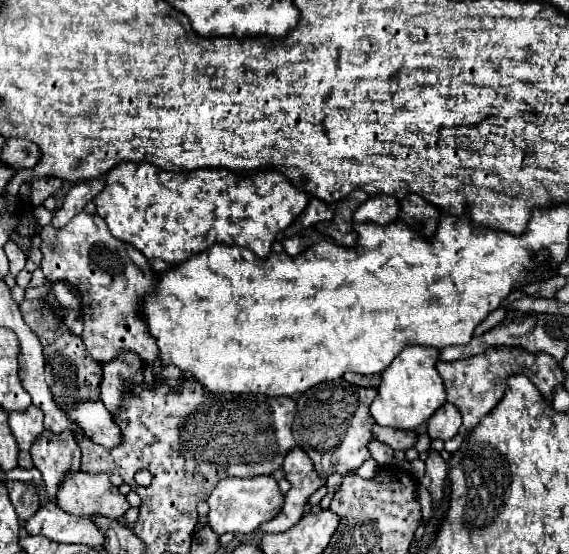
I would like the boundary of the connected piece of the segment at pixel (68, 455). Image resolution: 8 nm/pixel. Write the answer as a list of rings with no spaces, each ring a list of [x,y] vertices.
[[[44,430],[42,436],[38,436],[38,440],[32,444],[30,456],[34,466],[42,472],[48,496],[54,498],[66,472],[80,468],[82,452],[74,432],[62,432],[62,436],[54,436],[52,432]]]

